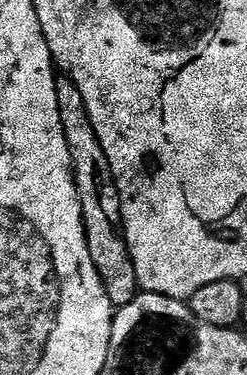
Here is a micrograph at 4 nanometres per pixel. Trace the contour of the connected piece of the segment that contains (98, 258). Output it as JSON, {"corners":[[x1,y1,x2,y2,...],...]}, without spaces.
{"corners":[[65,76,58,78,56,100,60,108,60,124,64,124,64,140,68,140,68,152,72,156,88,252,92,256,92,264,96,264,96,272,104,284,104,292,108,292,108,300,112,300,117,308,133,300,139,294,140,287,122,231,120,192,112,176,112,164,108,164,108,156,104,156,104,148,100,148,100,136,96,136,96,128,92,128,92,120,88,120,84,96,80,96,80,88,76,88,74,81]]}

